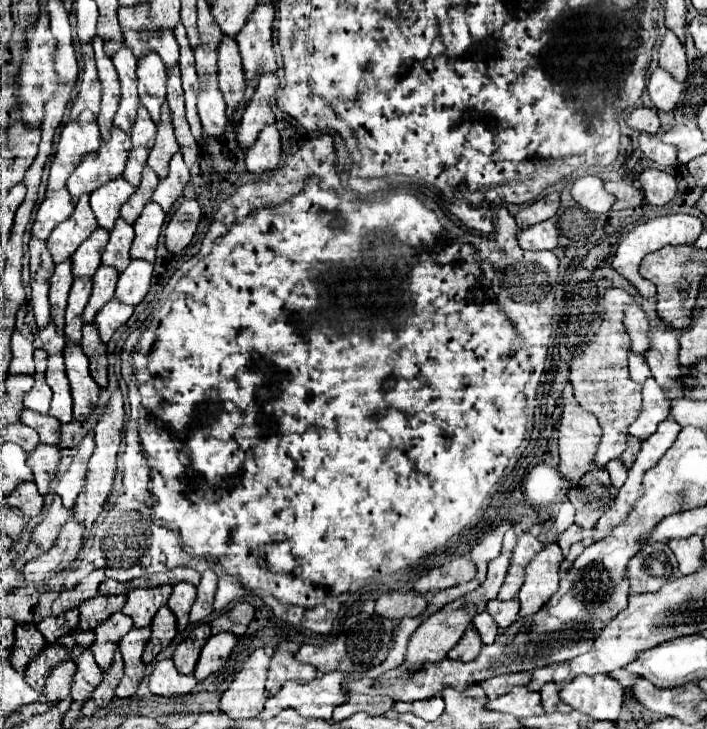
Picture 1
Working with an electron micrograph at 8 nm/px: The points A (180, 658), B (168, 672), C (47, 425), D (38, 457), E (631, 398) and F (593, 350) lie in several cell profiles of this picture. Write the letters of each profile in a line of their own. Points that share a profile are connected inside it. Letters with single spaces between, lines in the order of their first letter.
A
B
C
D
E F

